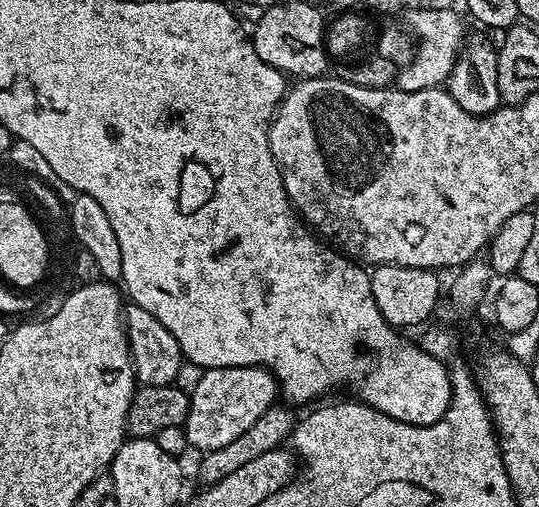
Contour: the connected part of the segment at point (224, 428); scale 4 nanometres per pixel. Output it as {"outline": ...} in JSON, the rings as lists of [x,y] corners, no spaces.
{"outline":[[[210,367],[199,377],[199,385],[189,396],[189,412],[184,429],[190,448],[197,453],[223,449],[230,441],[235,441],[267,409],[279,399],[279,388],[273,374],[265,367]]]}

